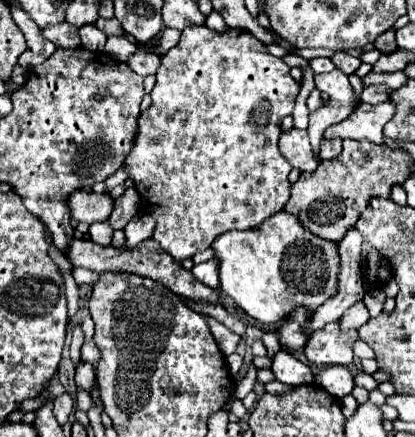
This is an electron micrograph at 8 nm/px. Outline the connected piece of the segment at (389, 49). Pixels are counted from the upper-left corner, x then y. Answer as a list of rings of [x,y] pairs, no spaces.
[[[389,29],[387,33],[381,33],[375,41],[375,47],[381,53],[393,53],[397,49],[397,41],[395,41],[395,29]]]

